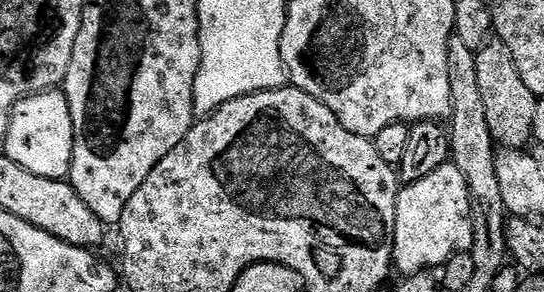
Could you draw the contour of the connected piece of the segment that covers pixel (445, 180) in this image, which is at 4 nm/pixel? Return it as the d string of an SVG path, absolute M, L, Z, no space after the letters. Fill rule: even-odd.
M452 163L436 167L435 171L404 186L395 203L395 235L391 265L401 275L433 271L444 266L457 253L467 253L473 248L471 199L463 171Z

